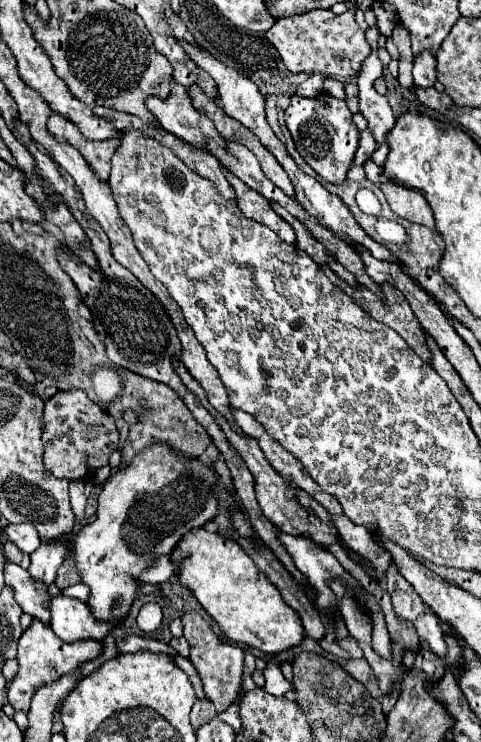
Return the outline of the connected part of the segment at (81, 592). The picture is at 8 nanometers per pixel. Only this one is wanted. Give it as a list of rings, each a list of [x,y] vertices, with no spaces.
[[[74,584],[74,586],[64,588],[62,594],[68,596],[68,598],[76,598],[76,600],[80,600],[80,602],[88,602],[88,598],[90,598],[90,588],[88,588],[86,584]]]

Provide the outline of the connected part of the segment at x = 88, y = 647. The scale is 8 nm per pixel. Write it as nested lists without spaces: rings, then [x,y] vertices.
[[[32,620],[30,628],[24,630],[20,642],[18,642],[18,672],[14,680],[8,684],[8,702],[16,712],[28,712],[30,700],[36,694],[36,690],[48,682],[60,680],[60,676],[74,672],[80,664],[90,662],[98,658],[104,650],[102,642],[96,640],[80,640],[80,642],[64,642],[60,640],[50,626],[42,624],[40,620]]]

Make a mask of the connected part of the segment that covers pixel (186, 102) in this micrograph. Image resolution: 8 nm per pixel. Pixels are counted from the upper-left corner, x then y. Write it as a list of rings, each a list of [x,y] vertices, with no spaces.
[[[172,82],[172,92],[166,100],[158,100],[156,96],[152,96],[146,100],[146,106],[158,118],[162,128],[176,138],[188,140],[188,144],[196,144],[196,148],[208,148],[208,138],[224,146],[224,138],[216,132],[212,120],[192,108],[192,100],[186,88],[180,88],[180,84]]]

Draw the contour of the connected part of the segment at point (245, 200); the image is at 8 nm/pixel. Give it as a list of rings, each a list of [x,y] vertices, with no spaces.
[[[224,168],[224,176],[226,176],[226,180],[230,182],[230,186],[234,188],[234,192],[236,192],[236,204],[238,204],[238,208],[242,210],[242,214],[244,214],[246,218],[256,220],[256,222],[268,226],[268,228],[274,230],[284,242],[288,242],[288,244],[292,244],[292,246],[296,244],[296,236],[294,236],[294,232],[292,232],[292,226],[286,224],[276,212],[272,212],[272,206],[270,206],[268,200],[264,200],[264,196],[256,194],[254,190],[250,190],[240,178],[236,178],[236,176],[234,176],[232,172],[228,172],[226,168]]]

